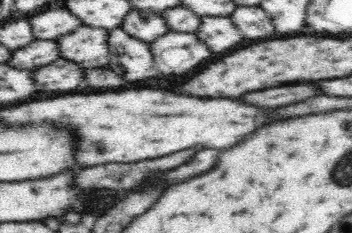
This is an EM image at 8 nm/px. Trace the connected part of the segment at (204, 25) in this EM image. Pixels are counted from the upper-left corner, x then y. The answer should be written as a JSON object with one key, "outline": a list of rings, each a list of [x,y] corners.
{"outline":[[[201,17],[201,27],[197,35],[211,47],[211,51],[217,53],[229,51],[245,43],[245,39],[239,35],[237,27],[229,17]]]}

